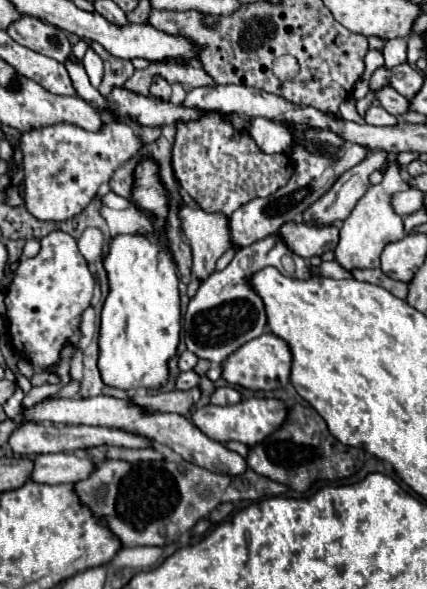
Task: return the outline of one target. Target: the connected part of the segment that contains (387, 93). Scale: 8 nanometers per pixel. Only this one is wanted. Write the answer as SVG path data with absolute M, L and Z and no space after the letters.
M382 87L380 91L376 91L376 97L380 99L380 105L394 117L400 117L410 111L410 101L392 87Z

